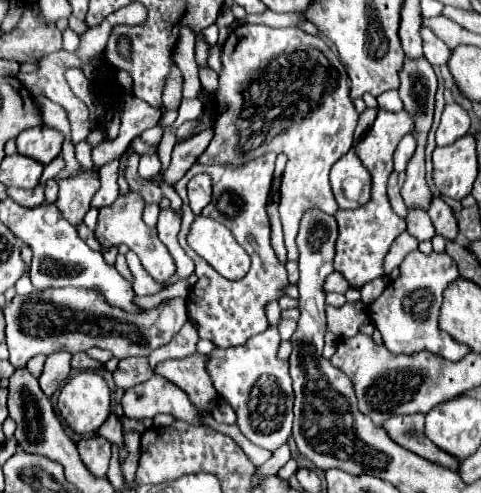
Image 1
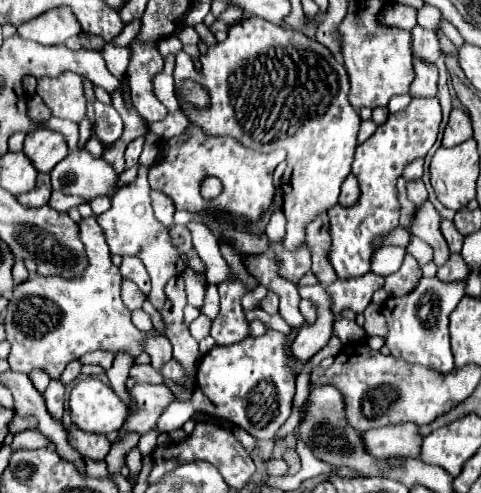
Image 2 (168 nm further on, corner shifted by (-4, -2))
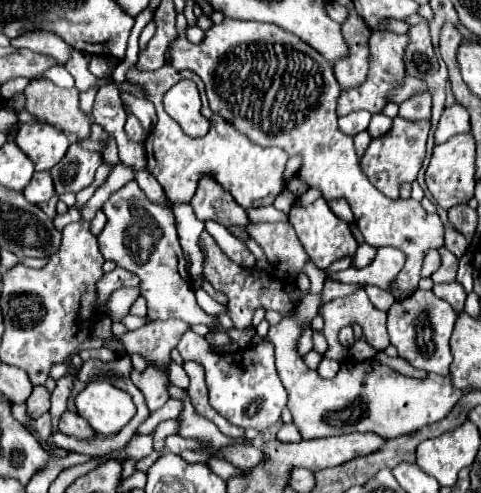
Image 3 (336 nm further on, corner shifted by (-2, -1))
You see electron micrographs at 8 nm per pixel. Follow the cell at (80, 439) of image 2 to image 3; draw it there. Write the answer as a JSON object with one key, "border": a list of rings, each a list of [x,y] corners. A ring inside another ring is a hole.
{"border":[[[68,409],[60,417],[60,431],[64,435],[70,435],[70,437],[76,437],[76,439],[94,437],[94,429],[86,423],[86,419],[82,419],[78,413],[72,413]]]}

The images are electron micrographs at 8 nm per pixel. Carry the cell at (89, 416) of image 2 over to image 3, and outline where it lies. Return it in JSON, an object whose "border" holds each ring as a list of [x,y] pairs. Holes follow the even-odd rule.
{"border":[[[90,383],[76,397],[82,415],[98,435],[116,435],[136,413],[130,395],[110,383]]]}

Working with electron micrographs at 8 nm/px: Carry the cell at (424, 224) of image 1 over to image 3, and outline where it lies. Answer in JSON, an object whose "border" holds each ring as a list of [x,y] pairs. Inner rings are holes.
{"border":[[[430,251],[430,255],[426,255],[424,259],[424,269],[422,269],[422,277],[432,277],[432,273],[440,267],[440,253],[438,251]]]}

